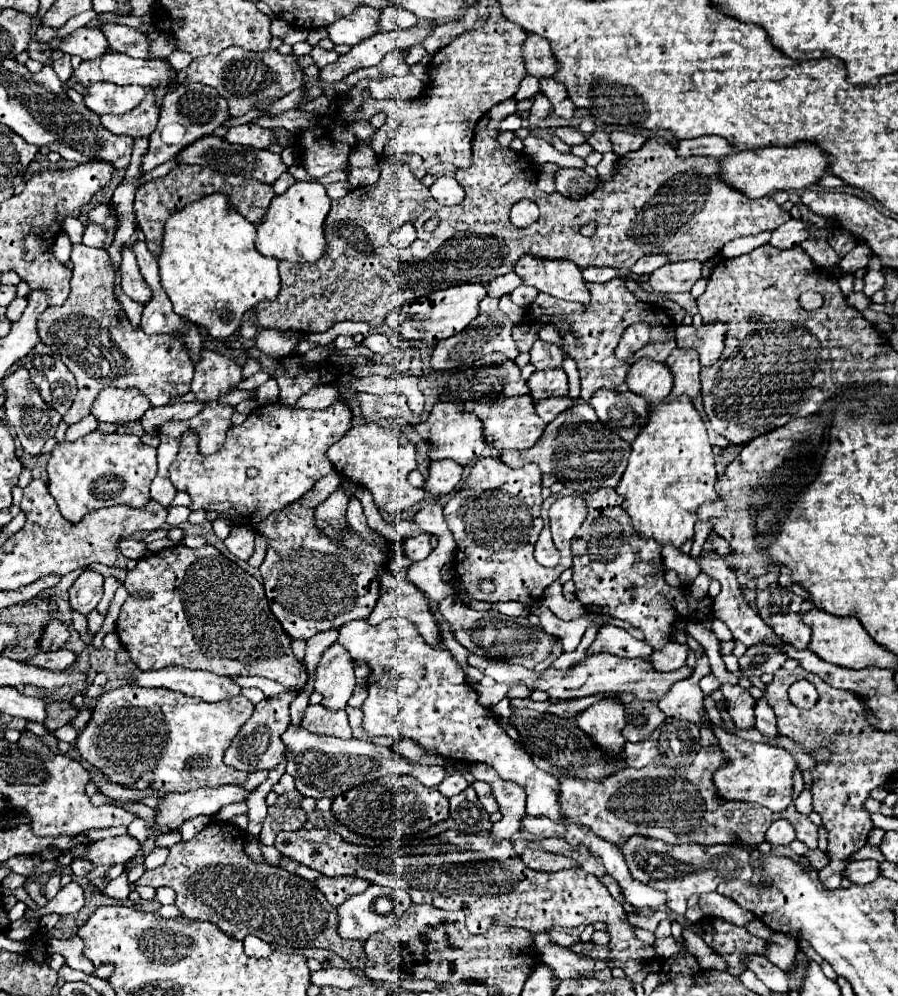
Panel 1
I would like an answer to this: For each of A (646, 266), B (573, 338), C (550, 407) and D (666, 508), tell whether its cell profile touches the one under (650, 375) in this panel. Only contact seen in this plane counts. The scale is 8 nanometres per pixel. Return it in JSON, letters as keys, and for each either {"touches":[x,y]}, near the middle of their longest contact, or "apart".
{"A":"apart","B":{"touches":[640,358]},"C":"apart","D":{"touches":[659,401]}}

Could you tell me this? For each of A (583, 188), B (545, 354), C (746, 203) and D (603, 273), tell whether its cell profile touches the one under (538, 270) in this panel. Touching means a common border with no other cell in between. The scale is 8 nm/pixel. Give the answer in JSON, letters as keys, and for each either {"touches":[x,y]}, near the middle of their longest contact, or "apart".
{"A":"apart","B":"apart","C":{"touches":[546,258]},"D":{"touches":[582,275]}}

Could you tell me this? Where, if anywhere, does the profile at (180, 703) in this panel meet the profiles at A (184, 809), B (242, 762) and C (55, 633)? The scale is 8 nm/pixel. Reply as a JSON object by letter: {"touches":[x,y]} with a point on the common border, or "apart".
{"A":{"touches":[205,786]},"B":{"touches":[231,743]},"C":"apart"}

